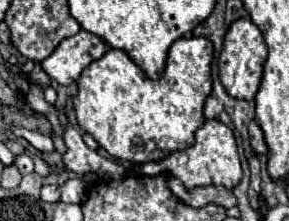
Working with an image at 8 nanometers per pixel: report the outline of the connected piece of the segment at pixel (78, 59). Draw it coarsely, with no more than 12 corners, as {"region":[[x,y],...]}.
{"region":[[87,31],[61,41],[41,61],[59,85],[71,85],[105,53]]}

